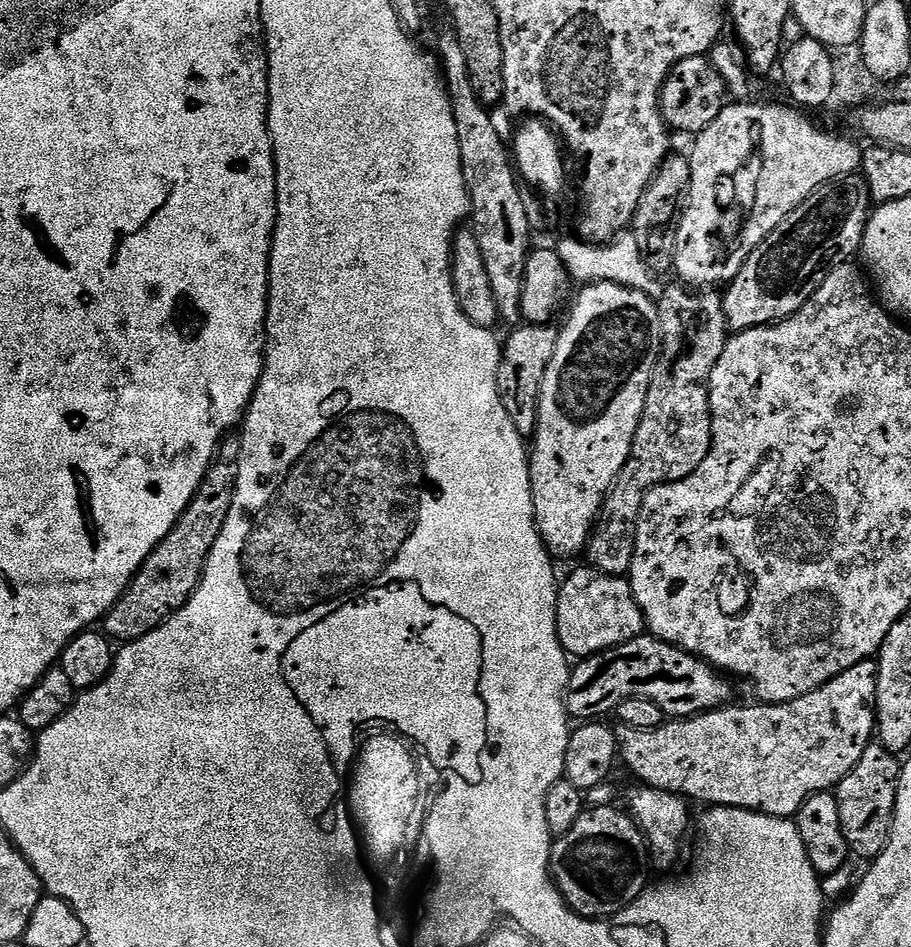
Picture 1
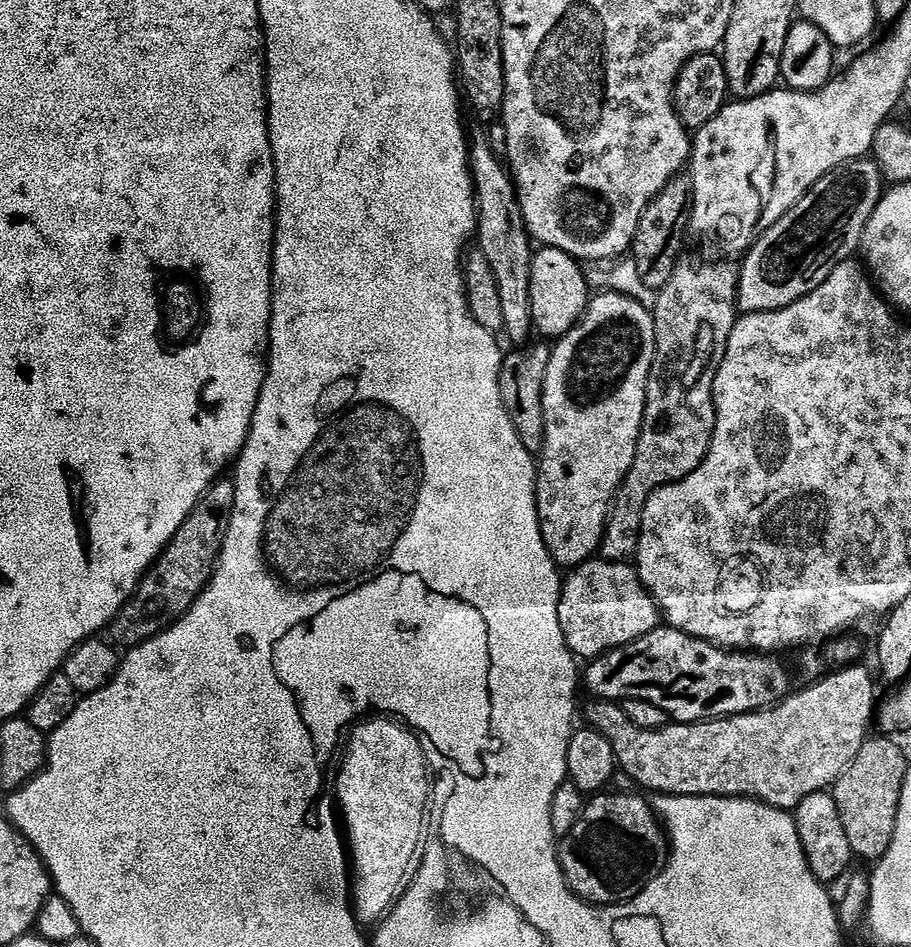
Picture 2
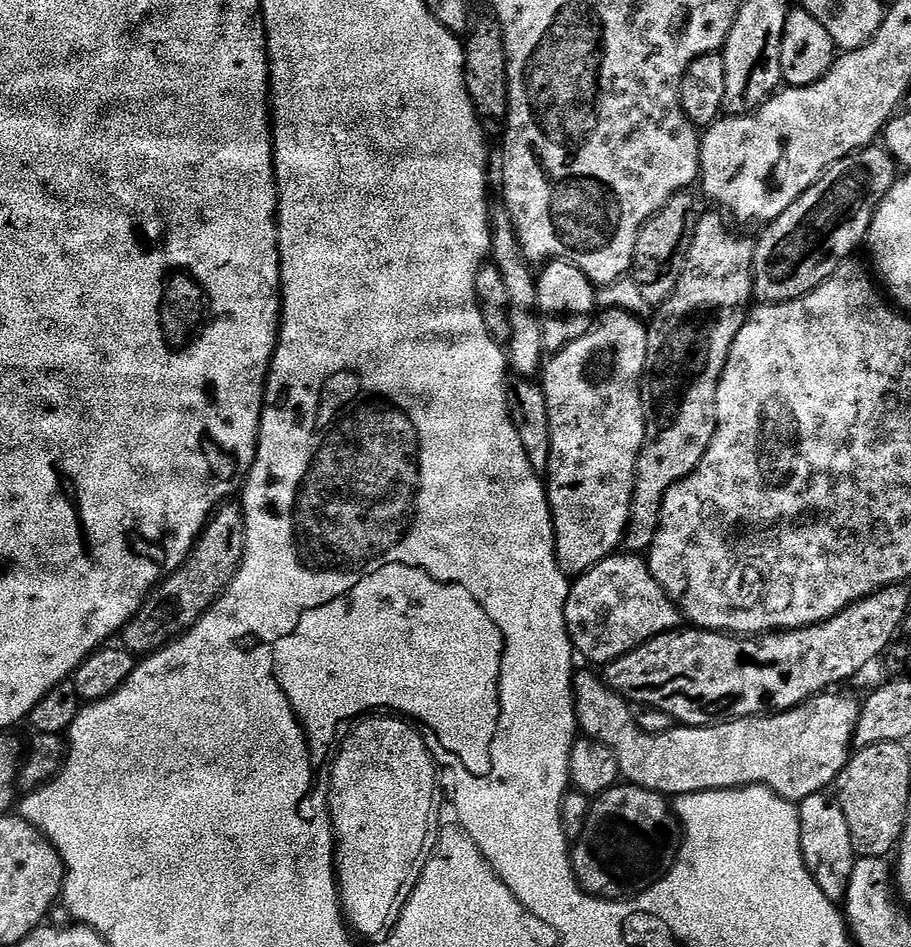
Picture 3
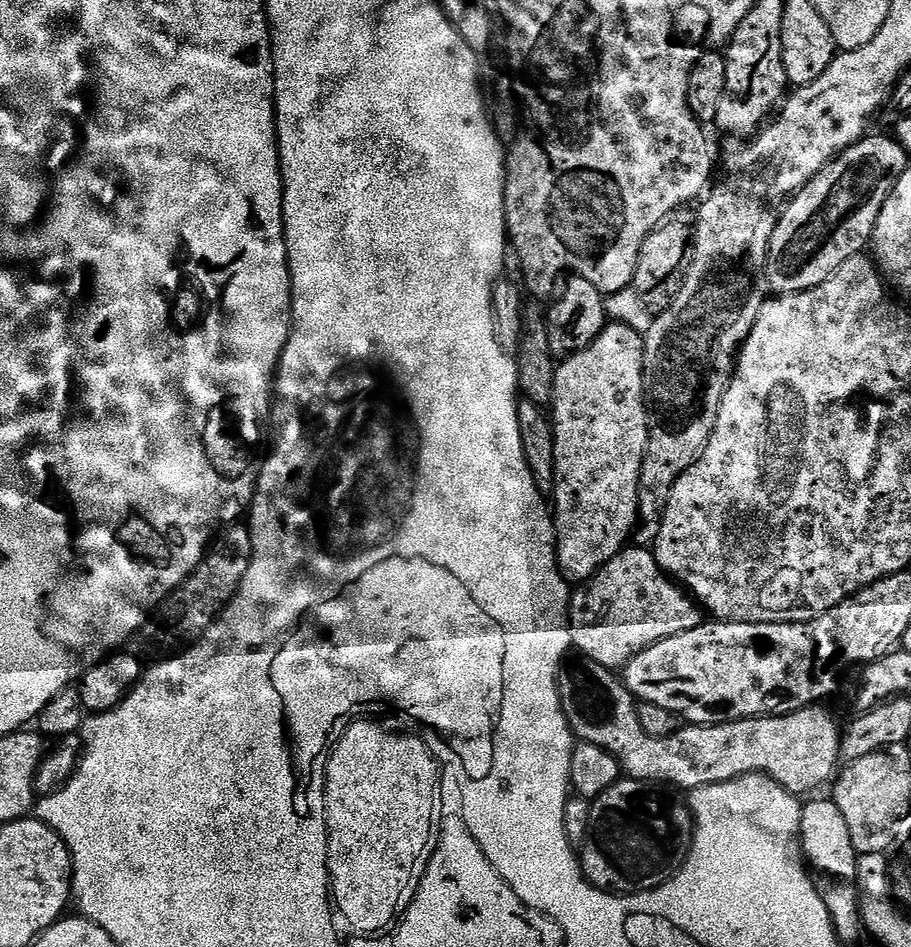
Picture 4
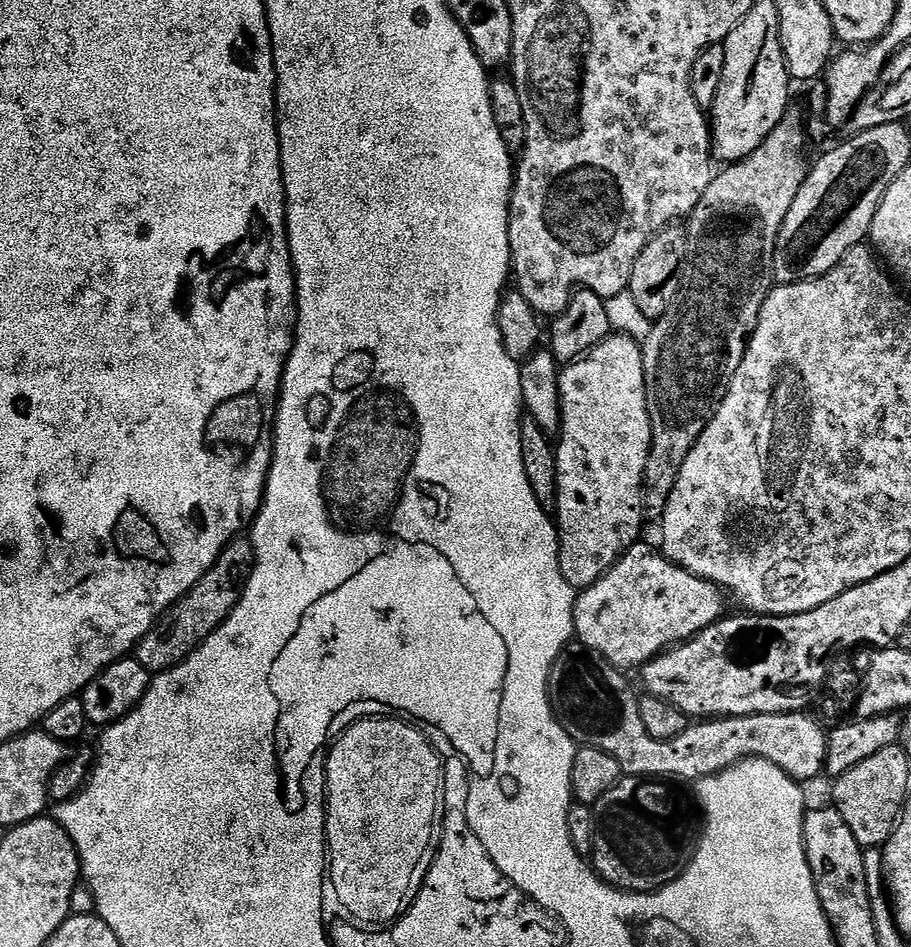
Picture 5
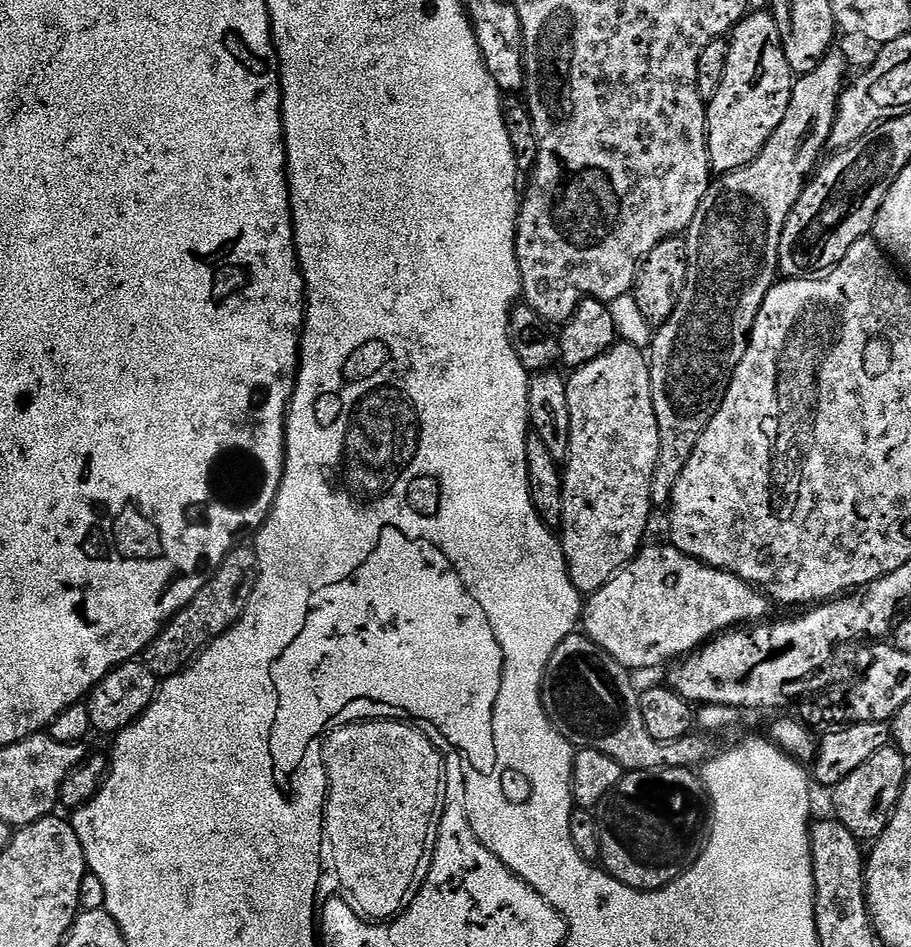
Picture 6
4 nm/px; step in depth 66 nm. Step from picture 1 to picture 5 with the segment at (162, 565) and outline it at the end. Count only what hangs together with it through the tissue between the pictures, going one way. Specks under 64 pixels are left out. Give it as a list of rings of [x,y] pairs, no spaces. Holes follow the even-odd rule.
[[[251,539],[231,540],[220,551],[220,556],[211,570],[156,621],[156,627],[136,643],[134,659],[142,662],[142,666],[146,666],[146,670],[153,674],[170,670],[187,660],[188,655],[205,638],[214,634],[214,630],[218,630],[218,626],[222,626],[225,618],[232,613],[234,606],[240,601],[241,594],[244,593],[244,587],[248,585],[248,575],[254,570],[255,565],[256,551],[252,549]]]

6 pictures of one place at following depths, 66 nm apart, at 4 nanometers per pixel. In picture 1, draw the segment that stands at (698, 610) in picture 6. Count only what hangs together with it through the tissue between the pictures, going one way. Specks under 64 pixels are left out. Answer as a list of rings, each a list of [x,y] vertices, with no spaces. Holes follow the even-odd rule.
[[[591,566],[583,567],[574,569],[565,580],[563,577],[556,593],[556,633],[564,651],[572,658],[592,656],[596,652],[605,652],[608,648],[630,642],[646,628],[642,610],[638,602],[634,602],[632,587],[625,577],[607,576]]]

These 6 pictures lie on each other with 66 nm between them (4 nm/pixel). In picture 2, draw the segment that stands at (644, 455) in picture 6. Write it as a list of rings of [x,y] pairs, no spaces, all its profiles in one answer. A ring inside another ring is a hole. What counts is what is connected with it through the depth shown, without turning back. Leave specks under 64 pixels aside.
[[[602,292],[593,295],[588,302],[588,308],[584,316],[570,330],[570,334],[560,337],[552,348],[552,357],[546,370],[546,382],[544,383],[544,417],[546,418],[546,434],[544,435],[544,448],[538,453],[538,471],[536,473],[536,509],[540,519],[542,538],[548,546],[548,553],[552,555],[552,561],[564,570],[578,568],[580,565],[593,559],[600,551],[600,543],[608,529],[608,517],[616,499],[616,491],[624,485],[624,479],[628,476],[630,466],[634,462],[634,454],[638,450],[638,438],[644,421],[646,410],[646,390],[650,370],[654,362],[654,350],[656,349],[656,318],[655,315],[634,298],[626,298],[617,292]]]

